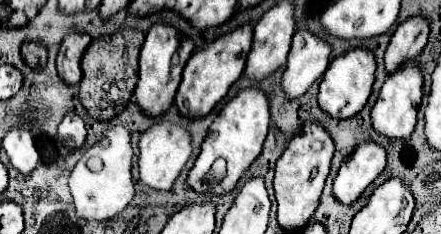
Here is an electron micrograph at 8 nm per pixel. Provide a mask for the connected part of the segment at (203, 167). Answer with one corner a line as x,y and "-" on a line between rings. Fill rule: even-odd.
257,88
241,90
235,98
231,98
219,116
213,120
211,130
207,138
201,144
201,152
189,170
189,176
185,178
185,186
197,194
203,196
223,196
235,188
239,178
245,174
245,170
253,164
253,160
261,154
261,146
265,142
269,128
269,102
265,102
265,94
-
217,158
225,158
227,162
227,176
215,178
211,174
211,166

